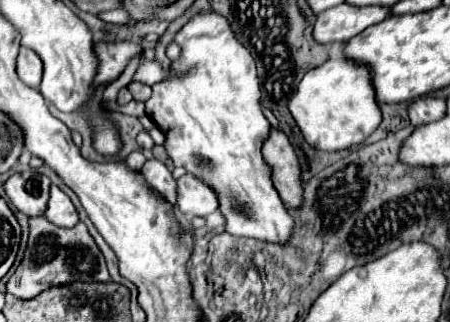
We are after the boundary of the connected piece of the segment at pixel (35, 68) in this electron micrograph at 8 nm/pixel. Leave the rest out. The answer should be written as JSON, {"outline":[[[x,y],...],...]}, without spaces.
{"outline":[[[20,47],[20,53],[16,57],[16,73],[18,77],[28,83],[28,87],[38,87],[42,79],[42,61],[34,57],[34,51],[28,47]]]}

